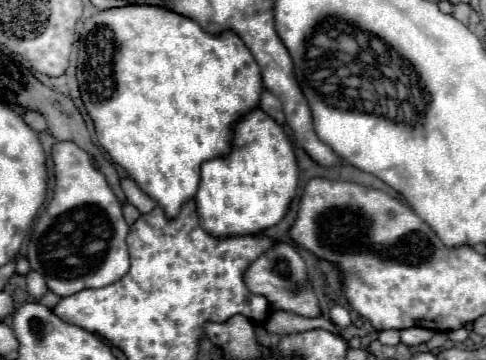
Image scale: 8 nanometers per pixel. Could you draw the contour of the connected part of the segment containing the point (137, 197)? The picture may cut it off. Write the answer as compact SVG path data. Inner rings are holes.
M122 178L122 190L124 190L128 202L134 204L142 214L150 212L150 210L156 206L154 200L152 200L150 196L146 196L146 194L136 186L136 182L134 182L132 178Z

